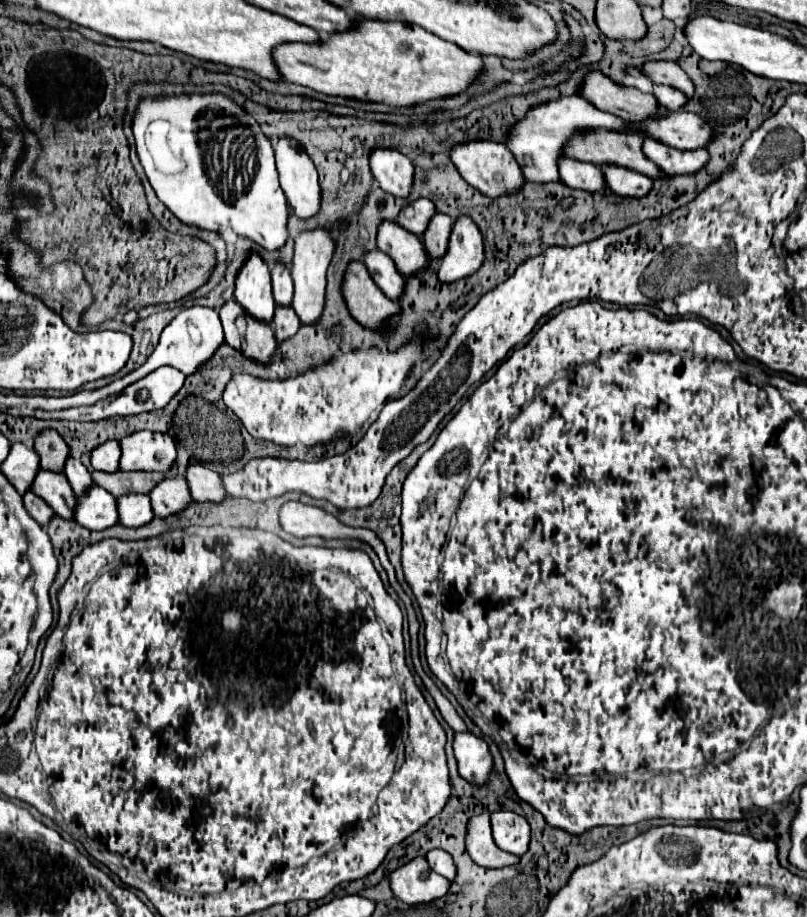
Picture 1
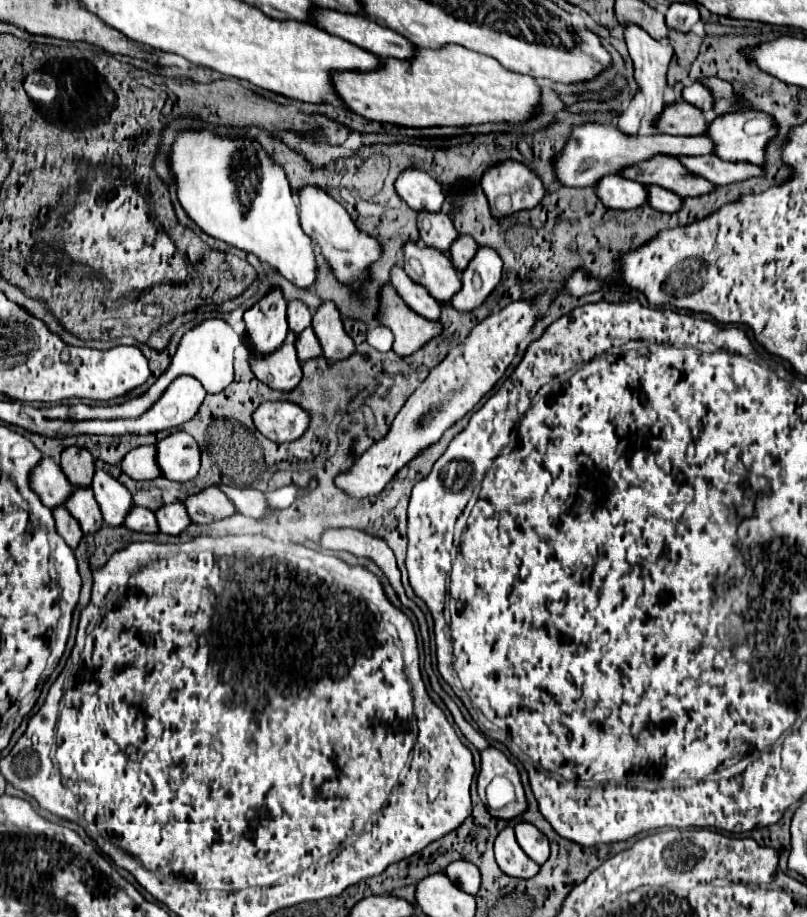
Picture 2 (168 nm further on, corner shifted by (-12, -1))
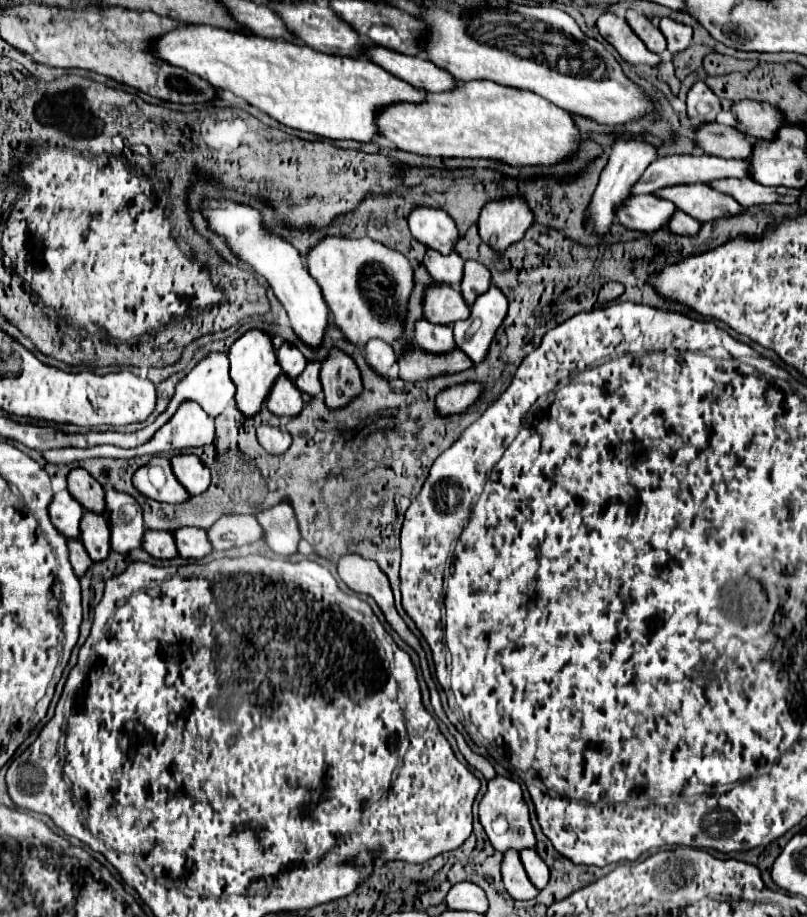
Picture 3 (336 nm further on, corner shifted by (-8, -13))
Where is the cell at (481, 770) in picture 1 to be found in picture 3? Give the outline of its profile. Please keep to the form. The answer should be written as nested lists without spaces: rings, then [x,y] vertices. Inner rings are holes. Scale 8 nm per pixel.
[[[494,777],[492,781],[488,781],[488,791],[480,803],[480,809],[478,809],[478,815],[480,815],[480,823],[484,827],[484,831],[488,833],[488,839],[492,843],[492,847],[500,853],[506,853],[508,849],[514,849],[514,851],[522,851],[522,849],[536,849],[536,837],[534,837],[534,831],[532,831],[532,825],[530,825],[530,817],[528,817],[528,807],[522,799],[522,789],[516,781],[510,781],[506,777]],[[496,817],[506,817],[508,819],[508,833],[506,835],[496,835],[492,831],[492,821]]]

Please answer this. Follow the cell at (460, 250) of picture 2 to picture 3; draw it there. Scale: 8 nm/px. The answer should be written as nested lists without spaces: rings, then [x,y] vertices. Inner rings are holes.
[[[466,261],[464,279],[460,283],[464,301],[468,305],[472,305],[476,301],[476,297],[480,297],[482,293],[486,293],[490,289],[490,285],[492,285],[492,281],[490,281],[488,269],[484,269],[484,265],[480,265],[476,261]]]

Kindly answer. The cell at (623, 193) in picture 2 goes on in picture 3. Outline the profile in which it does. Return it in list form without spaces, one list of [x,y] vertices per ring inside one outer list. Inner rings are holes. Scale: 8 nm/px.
[[[634,195],[628,205],[618,215],[620,223],[628,229],[654,233],[668,227],[668,221],[678,211],[672,201],[660,199],[656,195]]]

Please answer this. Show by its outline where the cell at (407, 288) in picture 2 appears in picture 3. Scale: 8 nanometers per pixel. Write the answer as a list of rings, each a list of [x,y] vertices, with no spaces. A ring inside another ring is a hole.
[[[426,319],[416,323],[416,343],[420,349],[432,355],[444,355],[456,349],[454,337],[452,337],[452,327],[448,325],[432,325]]]

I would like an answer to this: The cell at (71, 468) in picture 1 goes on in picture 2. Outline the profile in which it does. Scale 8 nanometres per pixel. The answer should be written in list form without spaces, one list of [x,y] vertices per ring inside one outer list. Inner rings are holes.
[[[96,469],[90,487],[100,505],[102,517],[110,525],[122,525],[124,515],[132,507],[132,497],[128,489],[122,483],[118,483],[114,477],[110,477],[106,471],[100,471],[100,469]]]

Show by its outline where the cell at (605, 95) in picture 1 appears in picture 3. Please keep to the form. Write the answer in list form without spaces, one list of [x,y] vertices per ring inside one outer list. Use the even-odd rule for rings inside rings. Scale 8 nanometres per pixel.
[[[708,123],[698,127],[696,135],[696,145],[706,155],[716,155],[724,159],[748,159],[752,155],[752,143],[736,127]]]

